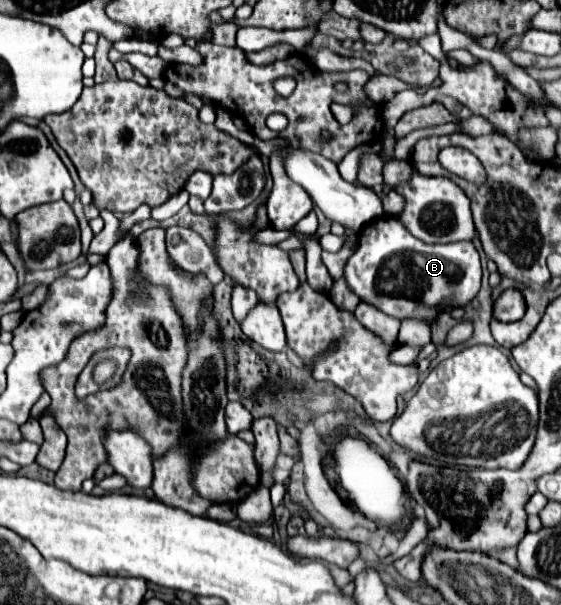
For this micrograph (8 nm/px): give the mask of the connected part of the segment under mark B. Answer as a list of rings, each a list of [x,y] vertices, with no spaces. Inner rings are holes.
[[[381,216],[359,232],[357,250],[349,256],[343,278],[353,294],[377,306],[377,310],[397,320],[425,320],[433,326],[445,308],[459,308],[477,298],[481,288],[481,262],[473,242],[427,244],[413,238],[399,218]]]

